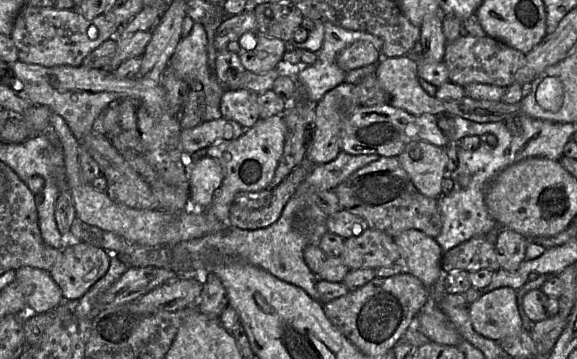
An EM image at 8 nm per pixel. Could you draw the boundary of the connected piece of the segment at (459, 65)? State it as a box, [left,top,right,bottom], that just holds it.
[442,32,525,87]

